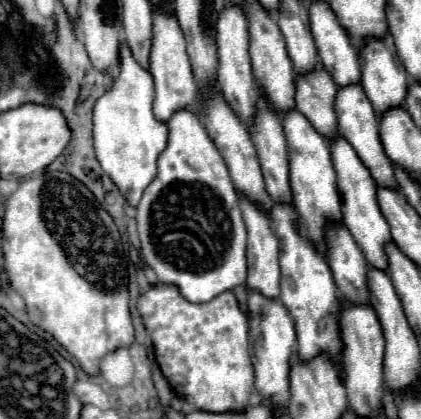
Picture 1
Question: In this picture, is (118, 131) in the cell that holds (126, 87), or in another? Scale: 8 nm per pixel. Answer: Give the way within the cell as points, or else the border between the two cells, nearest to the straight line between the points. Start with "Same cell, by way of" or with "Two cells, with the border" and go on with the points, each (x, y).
Same cell, by way of (122, 109)

